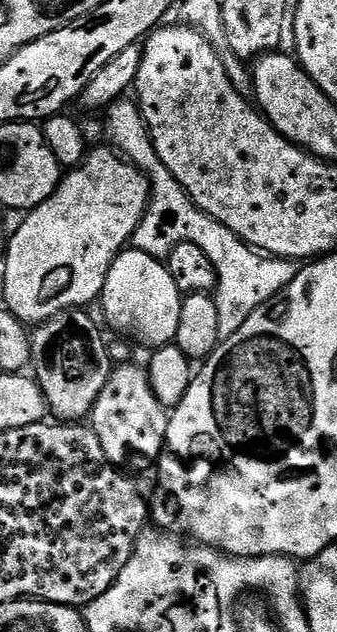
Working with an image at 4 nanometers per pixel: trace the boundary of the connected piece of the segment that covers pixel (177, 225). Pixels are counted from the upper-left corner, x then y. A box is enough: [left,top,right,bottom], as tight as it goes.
[103,98,298,339]

